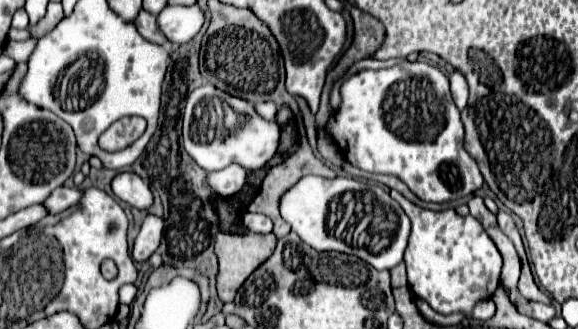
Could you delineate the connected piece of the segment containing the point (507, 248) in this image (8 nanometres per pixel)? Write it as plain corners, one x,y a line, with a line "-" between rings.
503,232
499,234
499,238
493,238
493,242
499,248
499,252
503,254
501,282
511,294
517,294
517,280
519,280
519,272
521,272
521,260
517,256
517,250
515,250
513,242

